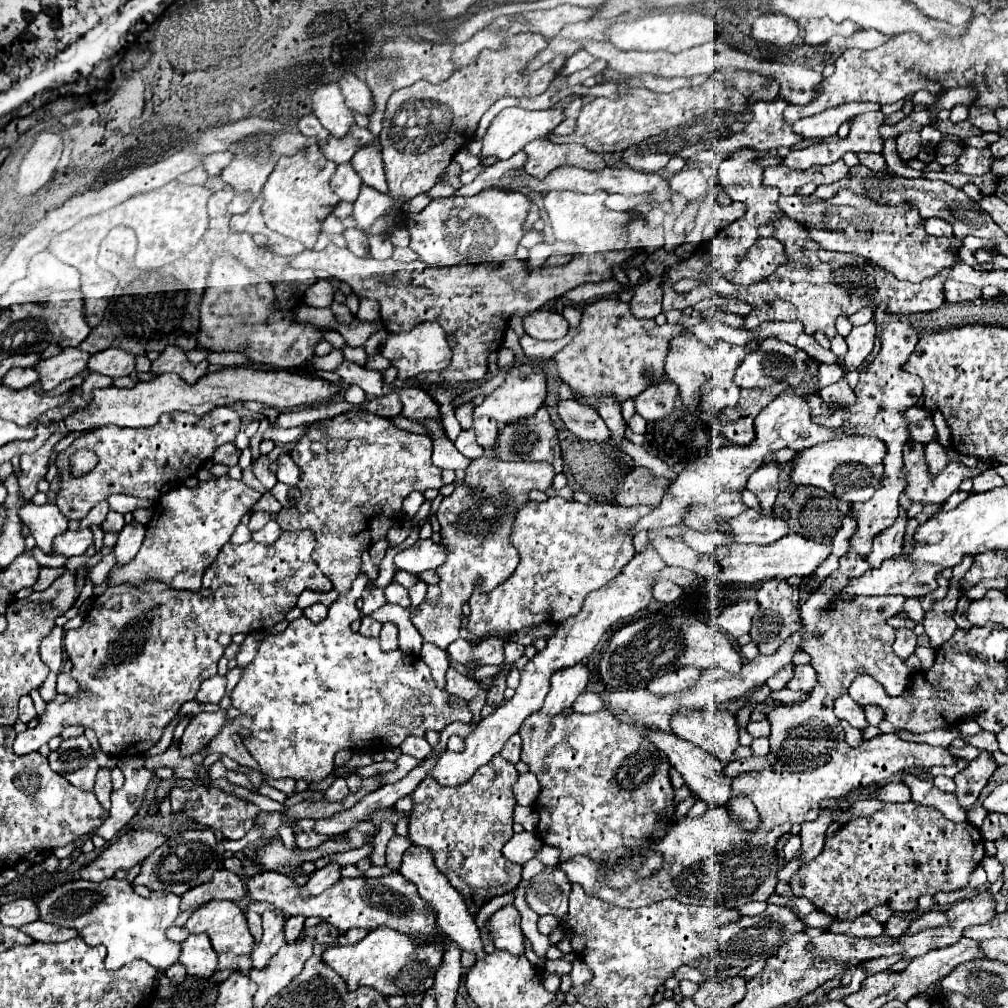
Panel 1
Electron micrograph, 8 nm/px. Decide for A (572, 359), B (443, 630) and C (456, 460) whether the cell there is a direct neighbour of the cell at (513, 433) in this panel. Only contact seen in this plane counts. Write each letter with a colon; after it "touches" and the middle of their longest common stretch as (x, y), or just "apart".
A: apart
B: touches (539, 461)
C: apart

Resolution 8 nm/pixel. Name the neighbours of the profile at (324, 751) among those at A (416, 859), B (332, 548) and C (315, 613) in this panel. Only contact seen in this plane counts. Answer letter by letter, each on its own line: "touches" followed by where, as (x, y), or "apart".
A: apart
B: touches (351, 586)
C: touches (318, 621)

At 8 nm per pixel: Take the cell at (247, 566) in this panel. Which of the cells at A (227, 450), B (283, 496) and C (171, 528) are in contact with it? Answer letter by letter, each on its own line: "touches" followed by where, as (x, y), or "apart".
A: apart
B: apart
C: touches (169, 586)

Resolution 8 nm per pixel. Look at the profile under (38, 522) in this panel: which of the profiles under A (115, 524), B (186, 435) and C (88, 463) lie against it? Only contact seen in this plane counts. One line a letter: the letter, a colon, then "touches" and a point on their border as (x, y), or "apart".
A: apart
B: touches (61, 512)
C: apart

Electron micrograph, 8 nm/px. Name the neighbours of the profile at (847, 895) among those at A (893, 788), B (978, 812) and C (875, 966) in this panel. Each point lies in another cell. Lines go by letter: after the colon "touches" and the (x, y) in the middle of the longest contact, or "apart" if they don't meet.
A: touches (897, 803)
B: touches (972, 825)
C: apart

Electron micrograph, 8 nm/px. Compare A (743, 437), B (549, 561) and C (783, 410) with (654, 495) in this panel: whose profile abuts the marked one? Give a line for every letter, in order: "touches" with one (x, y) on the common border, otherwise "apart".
A: apart
B: touches (633, 505)
C: touches (663, 496)

